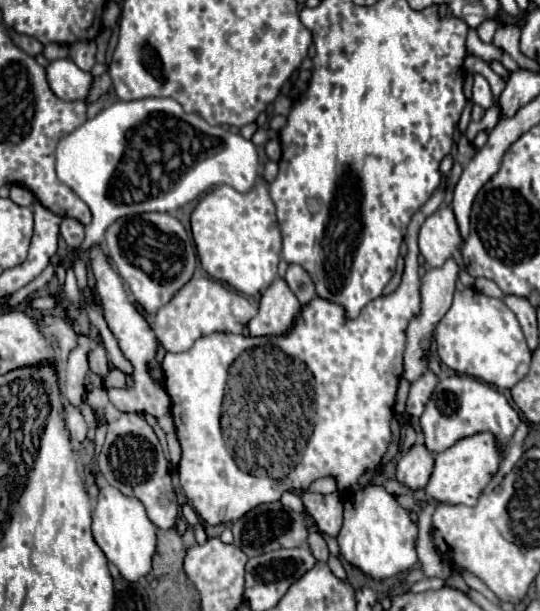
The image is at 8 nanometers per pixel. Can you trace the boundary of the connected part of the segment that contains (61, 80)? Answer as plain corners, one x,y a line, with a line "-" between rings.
55,59
47,67
51,91
63,101
85,101
93,85
93,75
79,69
71,59

